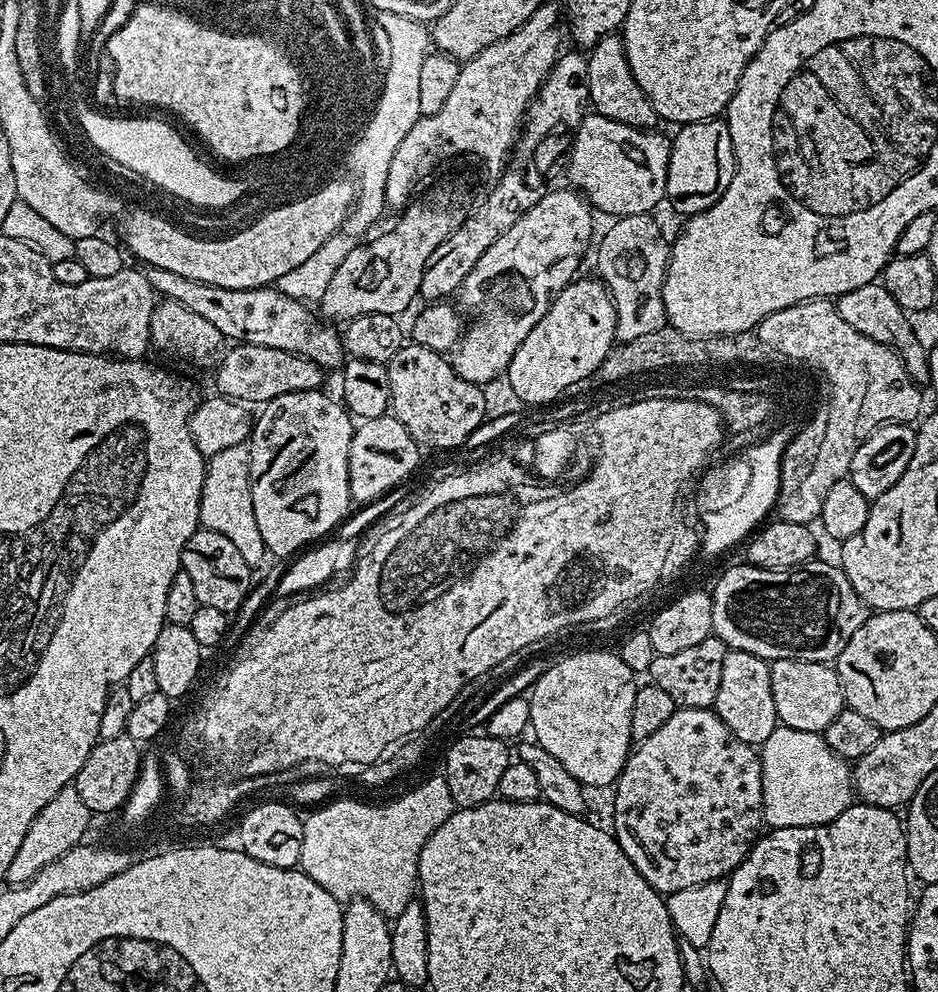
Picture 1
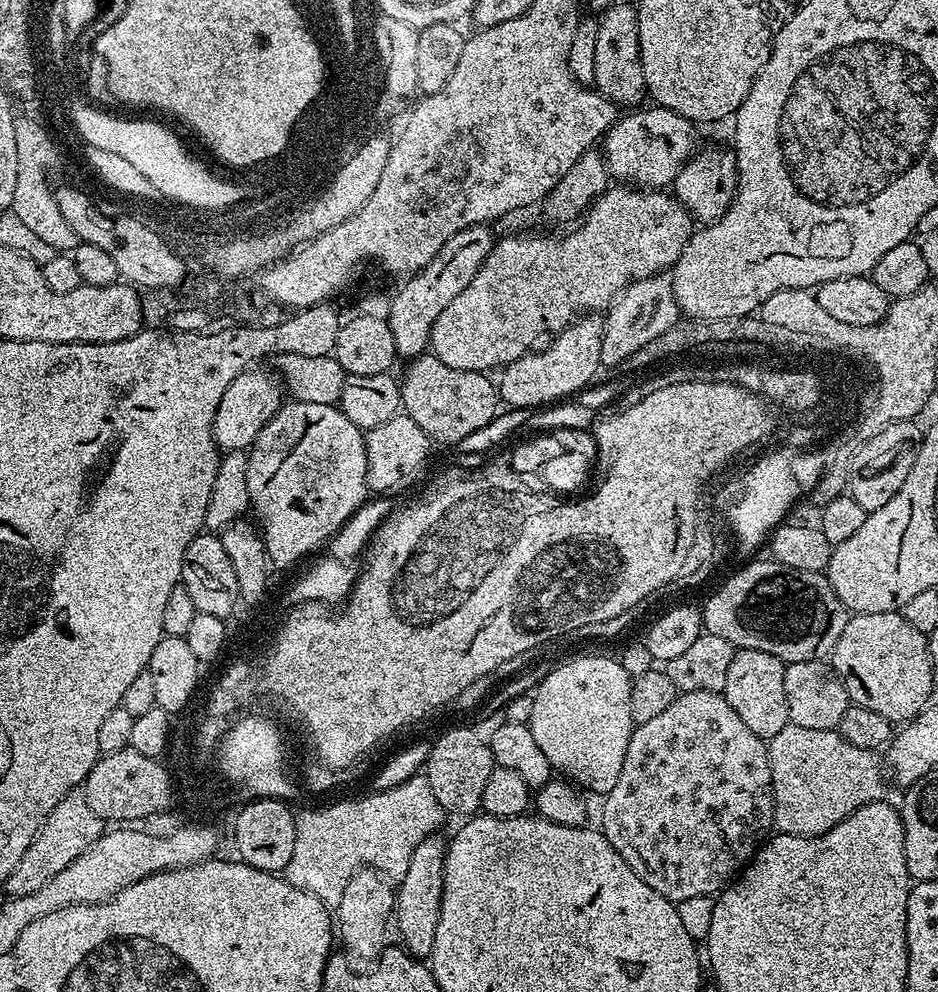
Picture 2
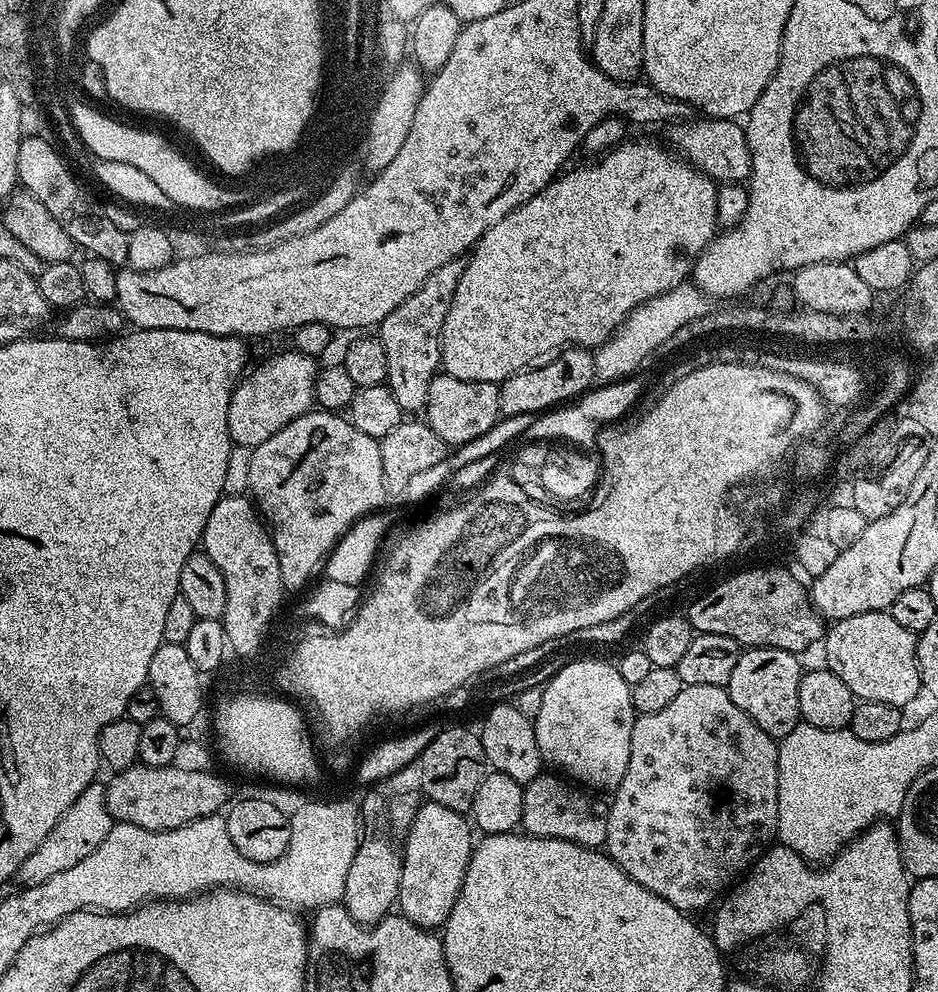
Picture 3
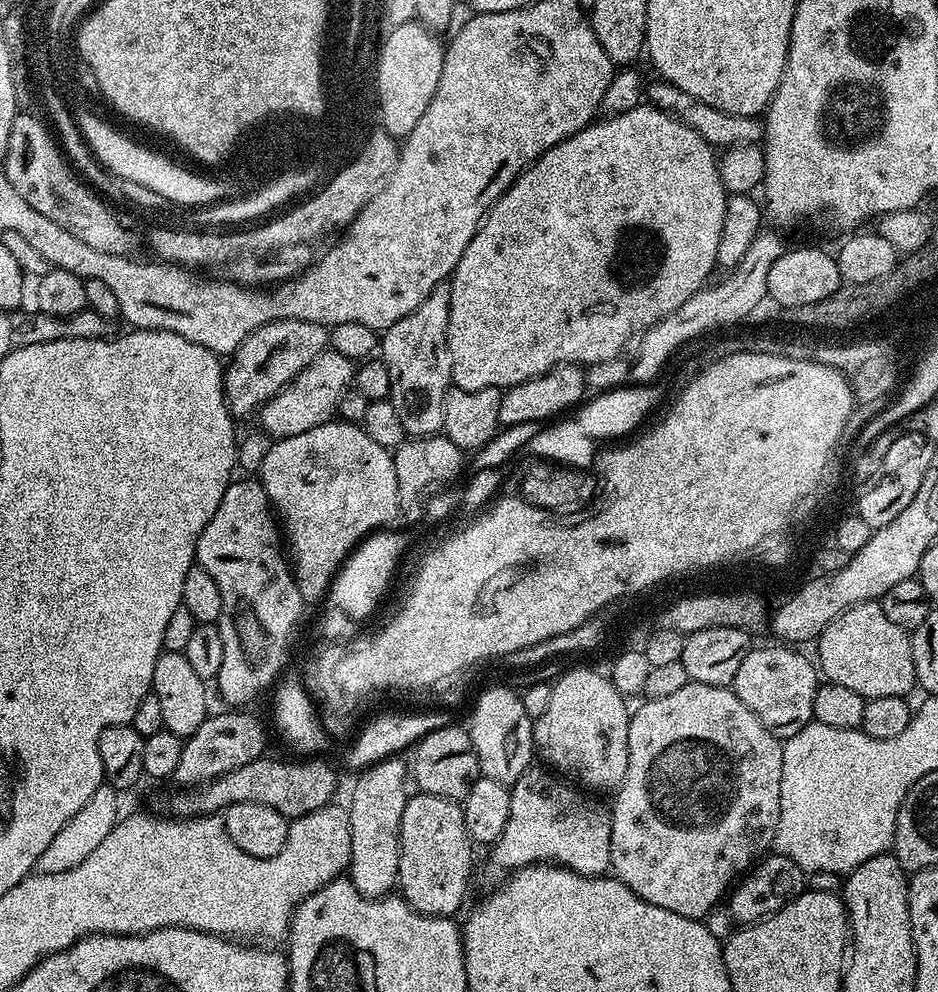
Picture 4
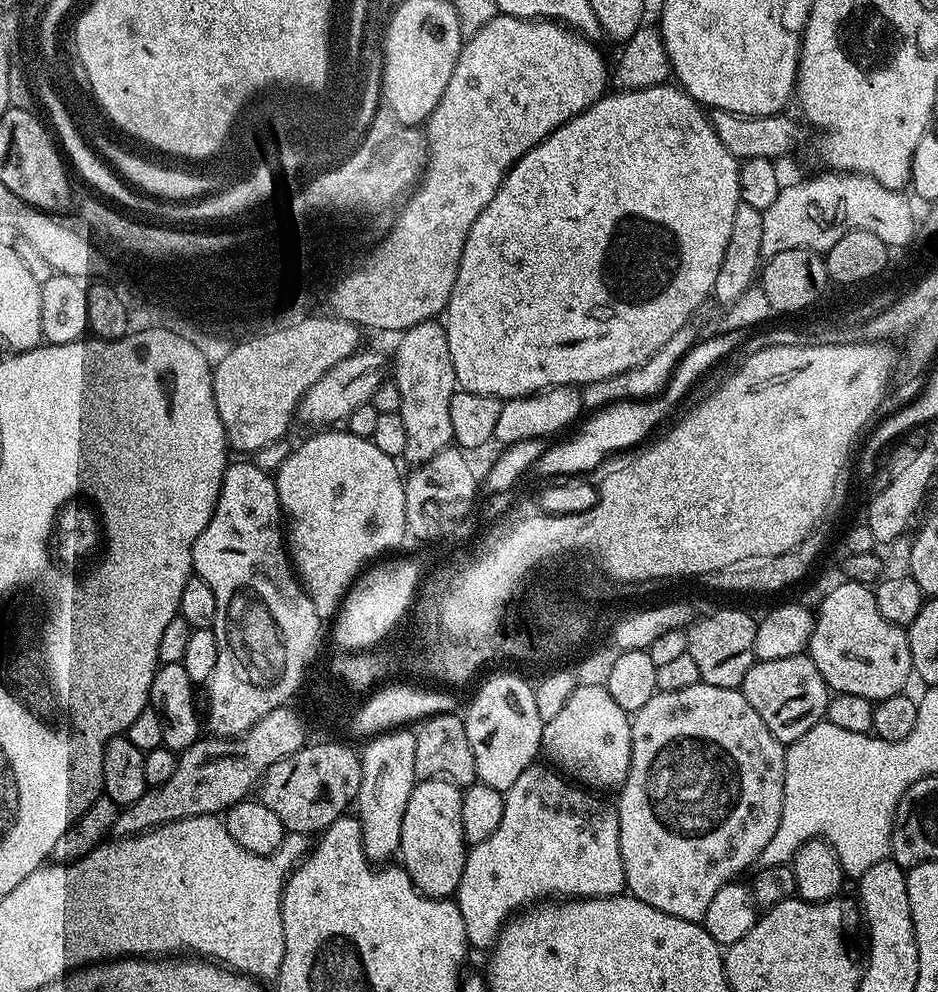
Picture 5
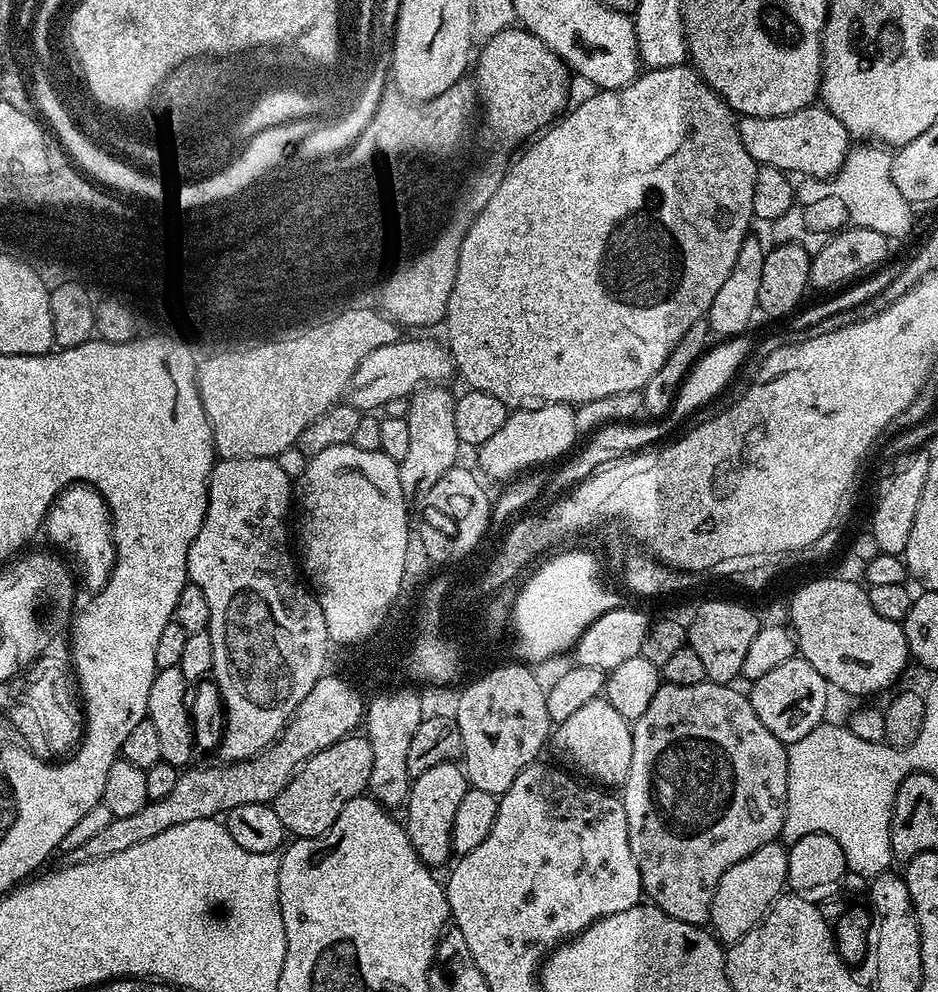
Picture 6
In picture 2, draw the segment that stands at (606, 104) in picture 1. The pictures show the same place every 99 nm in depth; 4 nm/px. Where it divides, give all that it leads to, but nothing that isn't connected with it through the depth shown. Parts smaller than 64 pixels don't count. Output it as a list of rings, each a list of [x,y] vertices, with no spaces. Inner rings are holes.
[[[613,2],[610,7],[599,13],[598,19],[600,25],[594,54],[594,87],[611,104],[624,110],[635,109],[645,103],[643,100],[646,100],[648,90],[646,78],[642,74],[642,54],[638,46],[636,5],[632,2],[629,4]]]

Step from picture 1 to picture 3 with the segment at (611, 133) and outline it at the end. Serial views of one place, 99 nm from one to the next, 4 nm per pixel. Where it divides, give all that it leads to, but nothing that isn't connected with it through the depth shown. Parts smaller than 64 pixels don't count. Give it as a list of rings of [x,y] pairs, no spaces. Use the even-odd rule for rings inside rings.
[[[689,118],[673,123],[667,129],[667,132],[669,131],[667,143],[688,163],[711,176],[713,180],[726,184],[744,182],[752,174],[752,159],[748,133],[741,125],[739,128],[736,124],[739,123],[735,119]]]

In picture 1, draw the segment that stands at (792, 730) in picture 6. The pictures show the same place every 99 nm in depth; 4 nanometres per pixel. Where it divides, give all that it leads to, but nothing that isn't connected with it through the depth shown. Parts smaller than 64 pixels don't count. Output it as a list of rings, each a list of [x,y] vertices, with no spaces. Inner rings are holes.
[[[730,650],[722,662],[722,682],[718,685],[718,698],[714,711],[742,742],[759,746],[774,734],[778,727],[774,710],[774,694],[770,690],[770,663],[749,652]]]

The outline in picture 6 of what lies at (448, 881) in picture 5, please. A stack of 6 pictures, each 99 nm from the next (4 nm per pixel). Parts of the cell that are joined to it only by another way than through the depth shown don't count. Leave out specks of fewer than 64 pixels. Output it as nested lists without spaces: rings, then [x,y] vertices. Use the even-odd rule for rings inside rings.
[[[456,762],[430,766],[430,770],[426,770],[411,781],[406,801],[406,809],[408,808],[406,827],[410,842],[423,864],[437,866],[436,864],[449,863],[448,856],[453,855],[454,814],[458,814],[458,802],[462,802],[462,794],[466,794],[469,787],[463,767]]]

